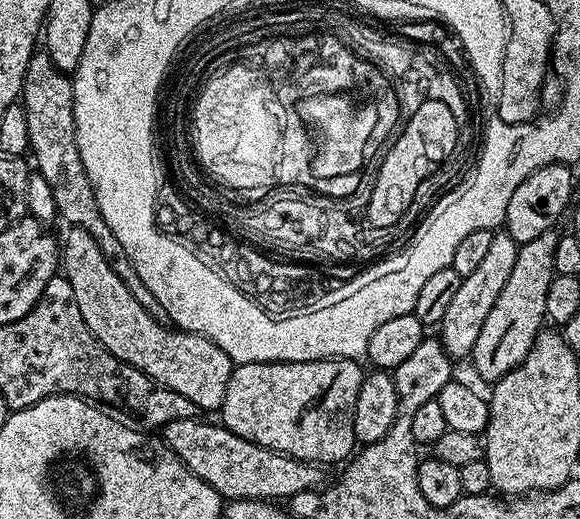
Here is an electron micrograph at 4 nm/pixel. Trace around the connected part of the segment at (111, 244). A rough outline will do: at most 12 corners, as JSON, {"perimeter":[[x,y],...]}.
{"perimeter":[[37,49],[22,102],[59,218],[86,229],[150,317],[158,297],[114,237],[76,144],[72,80]]}

